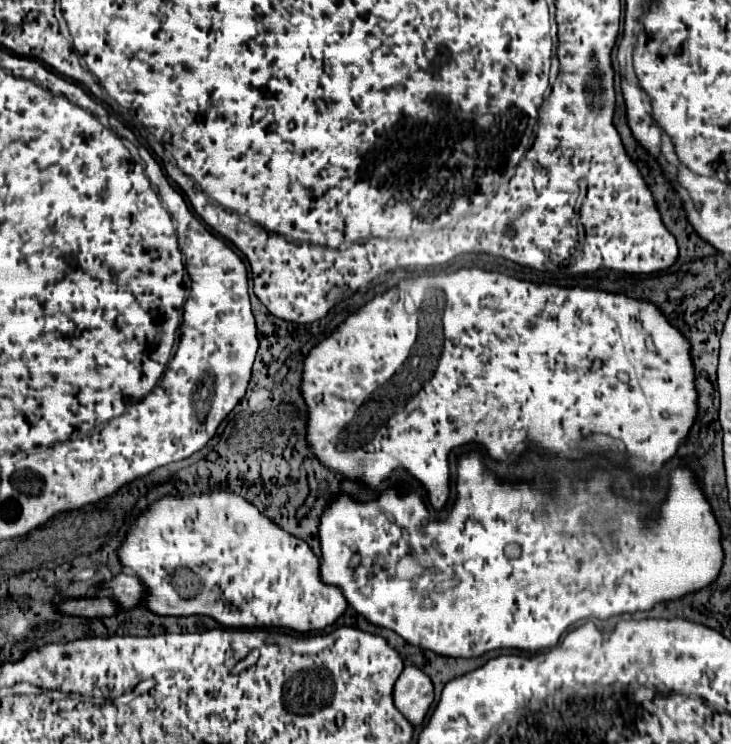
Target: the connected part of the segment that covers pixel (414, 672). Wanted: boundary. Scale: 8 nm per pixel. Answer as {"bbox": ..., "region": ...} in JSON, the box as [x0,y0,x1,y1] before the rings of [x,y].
{"bbox":[395,667,435,723],"region":[[[405,667],[395,683],[395,707],[413,723],[423,723],[435,699],[431,679],[417,667]]]}

